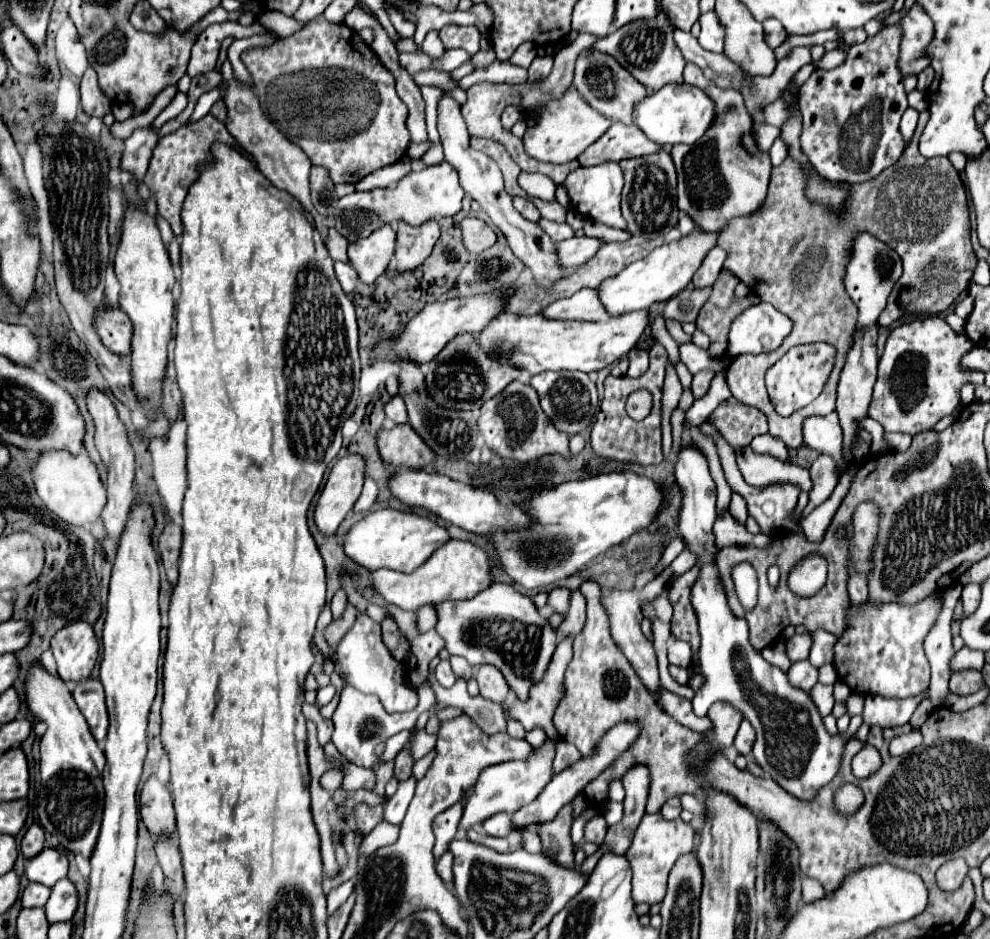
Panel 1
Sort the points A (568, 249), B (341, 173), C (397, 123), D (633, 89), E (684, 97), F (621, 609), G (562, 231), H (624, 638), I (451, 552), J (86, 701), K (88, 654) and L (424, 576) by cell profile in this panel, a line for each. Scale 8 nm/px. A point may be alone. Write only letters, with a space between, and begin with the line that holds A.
A
B C
D
E
F H
G
I L
J
K

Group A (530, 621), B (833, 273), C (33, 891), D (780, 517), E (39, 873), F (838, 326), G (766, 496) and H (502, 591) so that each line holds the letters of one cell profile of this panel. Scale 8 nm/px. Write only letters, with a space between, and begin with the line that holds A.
A H
B F
C
D G
E

